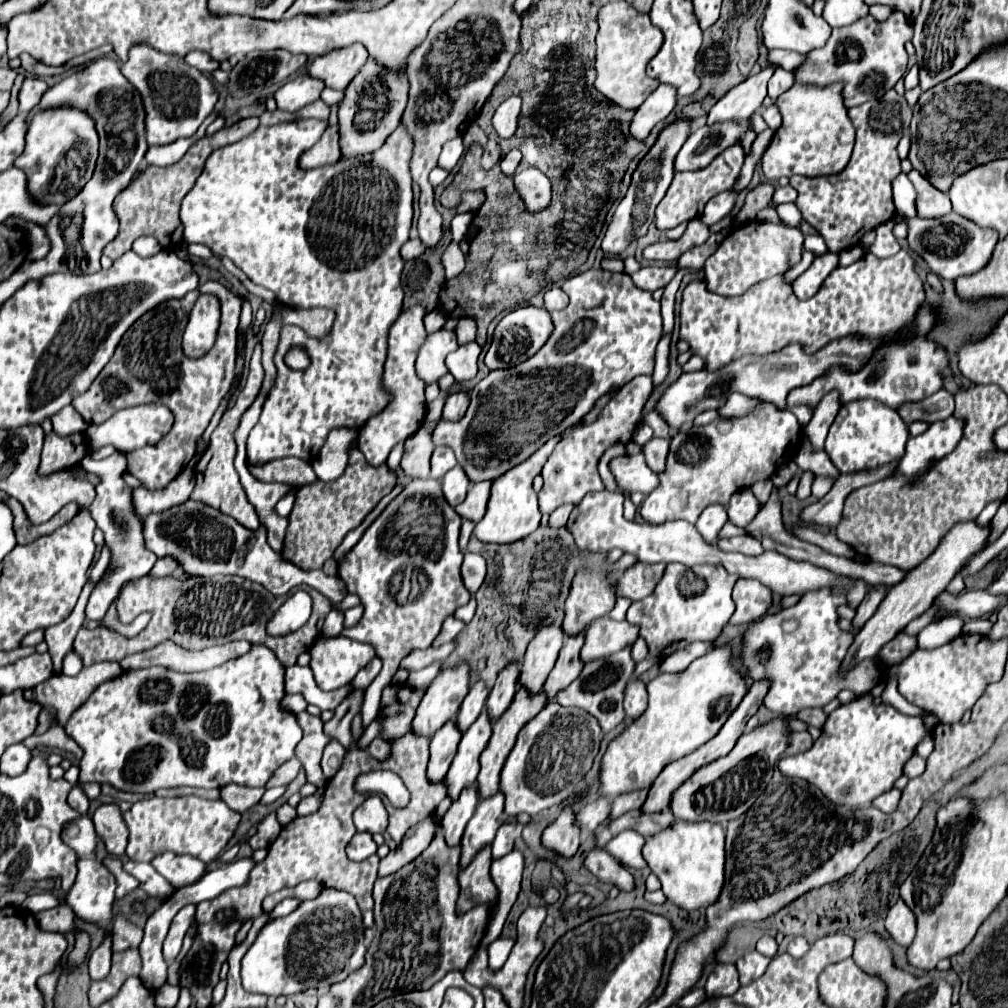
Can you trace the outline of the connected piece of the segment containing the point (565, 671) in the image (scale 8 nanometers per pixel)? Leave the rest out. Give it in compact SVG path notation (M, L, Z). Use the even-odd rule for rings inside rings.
M582 634L582 638L566 638L564 640L564 646L556 660L556 666L544 684L544 694L548 698L554 698L560 690L570 686L582 672L582 660L580 660L582 642L584 642L584 634Z

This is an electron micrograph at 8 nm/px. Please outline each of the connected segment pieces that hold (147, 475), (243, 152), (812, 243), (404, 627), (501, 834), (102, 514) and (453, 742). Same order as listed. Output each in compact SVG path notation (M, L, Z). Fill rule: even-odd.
M209 280L198 288L200 292L192 290L184 298L166 300L148 310L146 314L142 314L122 336L114 356L98 374L90 390L74 398L72 402L72 406L80 412L80 416L90 424L102 424L116 410L146 402L160 402L172 410L176 422L172 430L158 444L128 452L128 472L136 476L140 484L148 490L166 488L190 462L190 458L196 454L196 440L210 424L214 412L218 410L222 398L228 394L230 384L234 380L236 336L238 336L236 328L240 322L244 300L216 280ZM200 293L216 294L220 298L222 304L220 332L214 348L204 358L190 360L184 356L180 342L184 326L188 322L188 314Z
M294 120L294 122L282 122L278 126L258 126L250 136L242 138L240 142L228 144L224 148L218 148L210 154L210 158L206 160L204 172L198 176L194 188L184 196L182 200L182 210L180 210L180 220L184 224L184 236L186 242L200 242L206 244L214 254L218 256L228 256L240 270L244 270L248 274L248 278L254 284L260 284L268 290L272 290L278 298L278 302L282 302L284 306L290 308L332 308L336 312L336 322L332 332L324 338L324 340L314 340L308 338L304 330L298 330L296 326L286 326L282 328L280 334L280 344L278 344L278 352L274 356L274 362L278 366L278 378L274 382L274 388L270 390L270 396L262 408L260 420L254 426L254 430L248 436L248 462L250 466L262 466L268 460L276 460L276 458L286 458L286 456L294 456L300 460L316 460L328 434L334 428L360 428L370 416L378 414L386 402L390 400L382 388L382 368L384 368L384 360L386 360L386 340L388 340L388 330L394 324L394 320L400 316L402 312L402 300L404 300L404 290L400 284L400 274L404 268L404 260L400 258L400 248L404 242L408 242L410 238L410 228L412 228L412 180L410 180L410 158L414 152L414 138L408 134L406 126L400 124L386 140L386 144L366 156L358 156L358 158L350 158L346 162L336 162L332 166L322 166L322 168L314 168L314 170L302 170L298 166L298 158L310 150L324 134L324 130L328 128L328 120ZM294 346L302 346L306 348L306 354L310 356L310 366L306 370L296 370L292 372L286 362L284 356L288 354L288 350L292 350Z
M810 234L810 236L806 236L804 248L806 248L806 250L812 250L816 256L820 256L820 254L824 254L824 252L828 250L826 244L824 244L824 238L822 238L820 234Z
M416 478L386 506L360 542L338 562L338 578L344 580L348 594L358 594L364 606L362 620L342 630L342 634L370 644L384 662L380 674L366 688L366 702L360 710L366 726L376 718L382 698L380 692L392 682L398 662L414 648L428 648L440 634L444 618L472 596L460 576L460 524L462 518L442 498L440 482Z
M502 824L498 828L498 834L496 834L494 842L492 842L492 858L494 860L498 860L504 854L512 852L512 848L514 848L514 844L512 844L512 830L514 828L516 828L514 824Z
M88 446L88 454L86 458L80 462L82 468L86 468L88 472L94 472L102 478L102 482L96 486L96 498L94 502L90 504L90 514L92 518L96 520L98 528L104 530L104 538L106 538L106 544L112 548L112 566L114 566L114 572L112 572L112 578L108 578L106 582L100 582L98 588L92 592L90 600L88 600L88 606L86 606L86 618L88 620L100 620L108 606L112 604L112 600L118 596L118 590L122 588L122 584L126 580L136 580L136 578L142 578L150 572L150 568L154 566L154 562L158 560L156 554L148 552L144 548L144 540L142 540L142 522L140 518L134 514L134 508L132 508L132 500L130 500L130 488L124 484L122 480L122 472L124 472L124 464L126 464L126 458L124 454L120 452L114 452L112 456L104 458L104 460L94 460L92 458L92 452L94 448Z
M454 722L446 724L442 732L434 734L432 742L430 742L430 762L428 762L428 780L430 782L440 782L446 776L446 770L456 754L458 742L460 742L462 734L458 734Z

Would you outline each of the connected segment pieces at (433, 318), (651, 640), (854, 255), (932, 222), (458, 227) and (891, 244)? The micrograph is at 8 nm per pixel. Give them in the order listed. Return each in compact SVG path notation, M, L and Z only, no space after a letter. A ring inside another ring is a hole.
M432 310L432 312L428 312L428 314L426 314L426 318L424 318L426 332L428 332L428 334L432 334L434 330L440 330L440 328L444 326L444 322L446 322L446 316L444 316L444 314L440 314L440 310Z
M670 562L666 564L666 572L656 590L648 598L634 602L628 608L626 620L640 626L640 636L650 648L650 658L662 662L684 644L696 640L716 640L720 636L722 628L728 624L734 612L730 592L736 580L738 576L728 574L722 566L686 566L680 562ZM700 578L704 582L702 592Z
M859 245L842 250L839 252L839 266L848 266L858 261L863 255L863 250Z
M950 212L942 218L930 218L930 220L908 218L908 222L904 222L904 224L908 224L910 248L928 262L928 266L934 274L938 274L944 280L956 280L960 276L976 274L990 262L992 252L998 244L996 230L978 228L974 222L970 222L968 218L962 218L954 212Z
M470 212L456 215L450 224L452 240L459 243L466 238L472 223L473 214Z
M884 222L880 228L876 228L876 240L874 244L866 246L864 252L870 252L878 258L888 258L888 256L894 256L898 250L900 250L900 244L896 242L894 234L892 234L892 222Z

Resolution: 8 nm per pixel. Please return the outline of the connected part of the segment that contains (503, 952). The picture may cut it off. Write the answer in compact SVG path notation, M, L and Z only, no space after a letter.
M498 938L490 944L488 947L488 966L490 966L492 972L498 972L504 966L504 962L506 962L514 944L515 941L510 938Z

